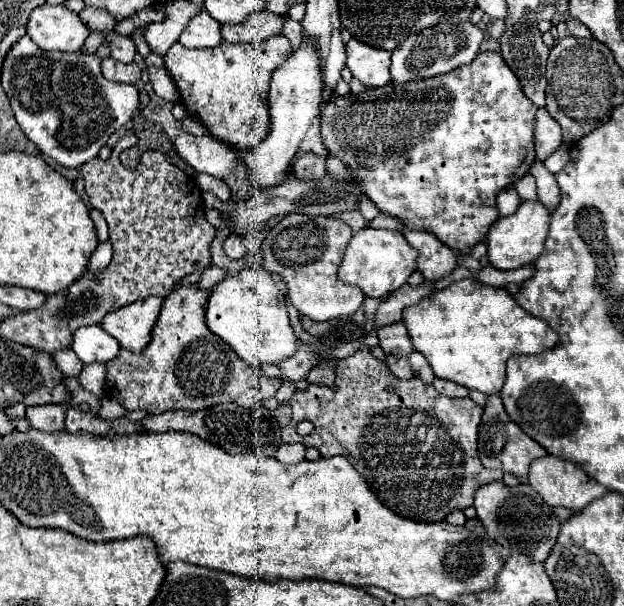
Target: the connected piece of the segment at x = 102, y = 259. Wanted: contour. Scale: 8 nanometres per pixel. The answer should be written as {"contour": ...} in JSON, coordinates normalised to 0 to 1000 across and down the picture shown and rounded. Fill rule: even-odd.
{"contour":[[[176,398],[157,401],[157,408],[151,411],[151,417],[147,417],[147,421],[144,421],[144,427],[141,427],[138,447],[144,447],[144,450],[154,450],[154,454],[157,454],[167,441],[173,441],[176,427],[179,427],[179,404],[176,404]]]}

